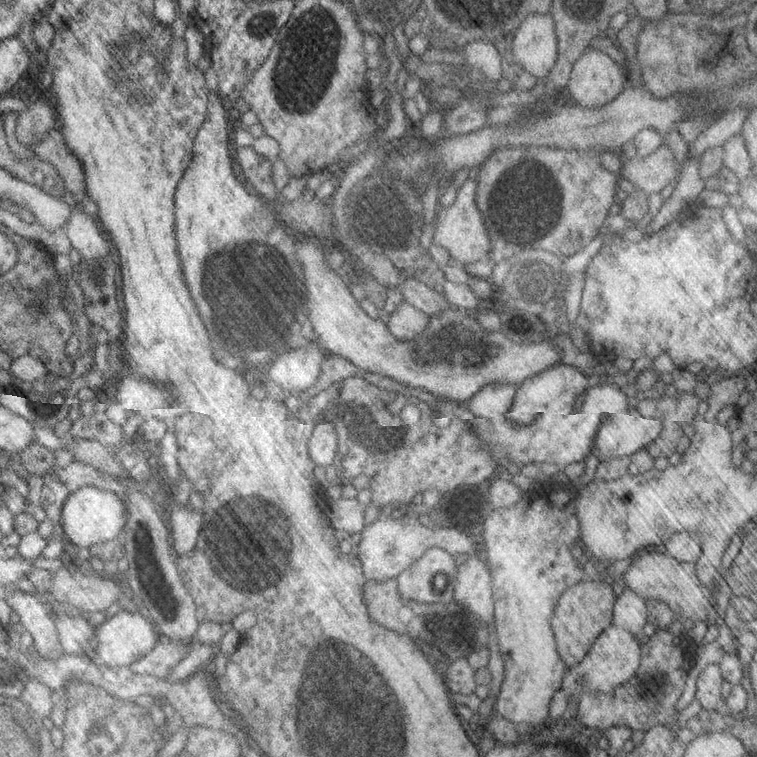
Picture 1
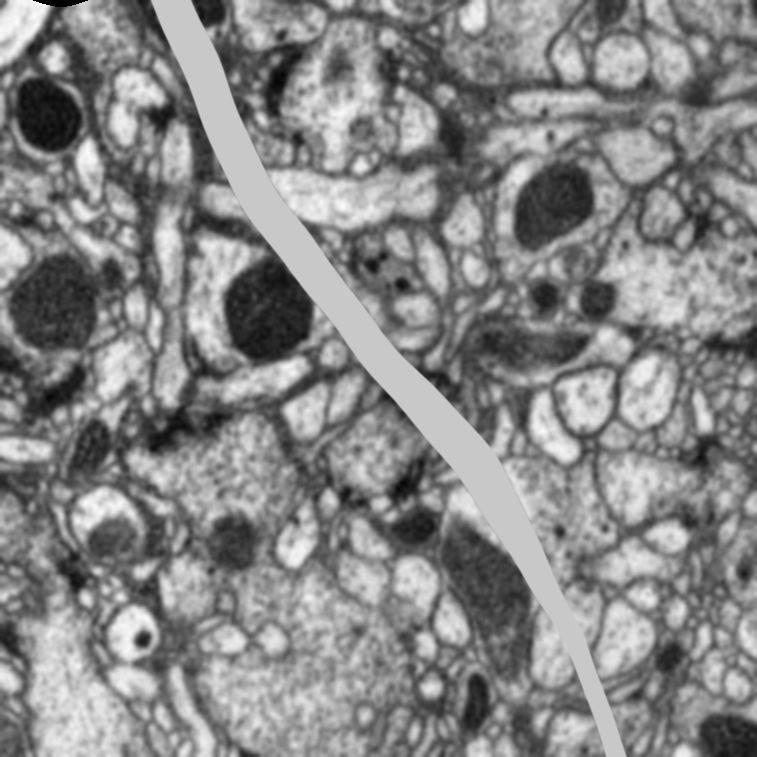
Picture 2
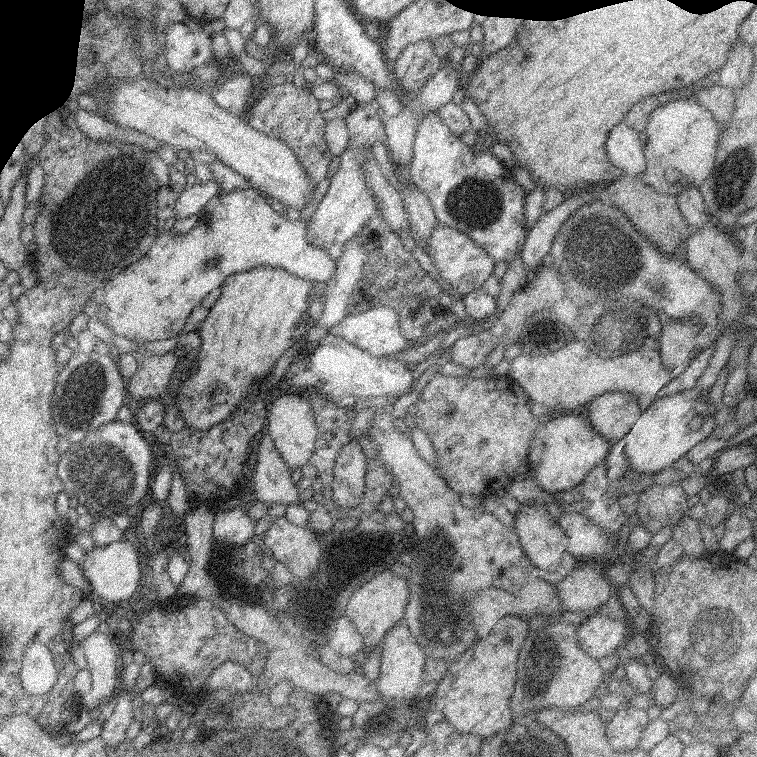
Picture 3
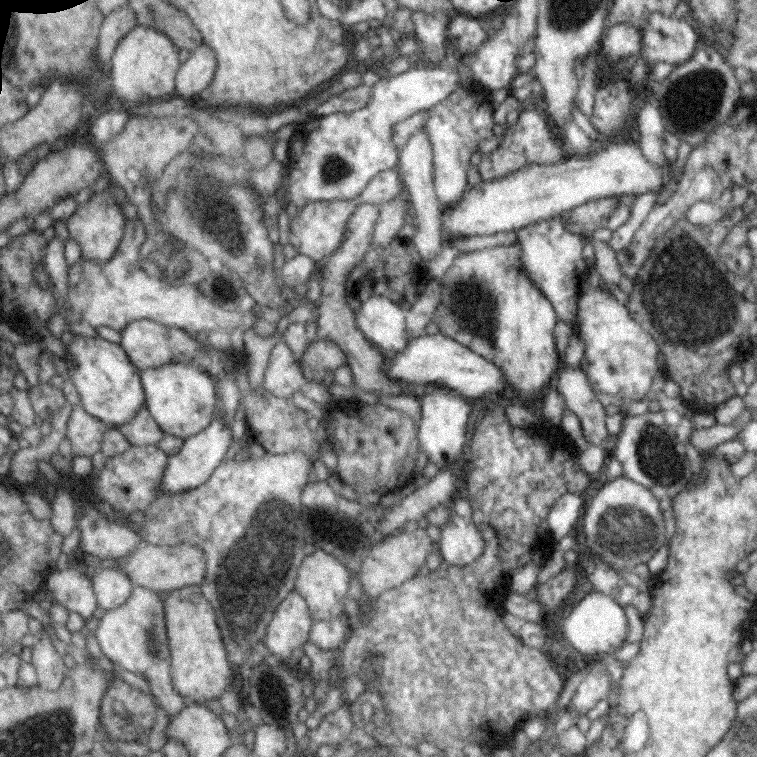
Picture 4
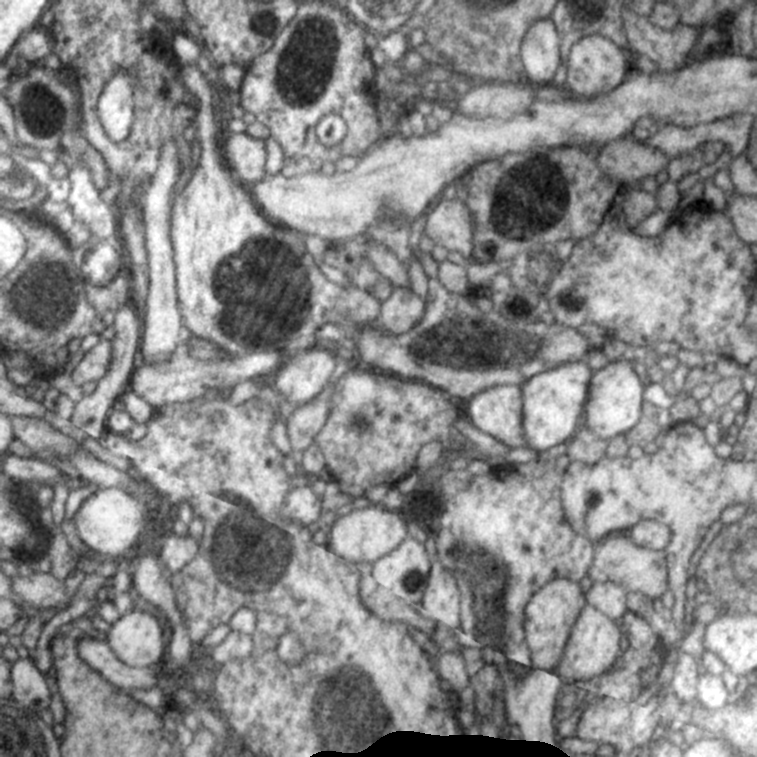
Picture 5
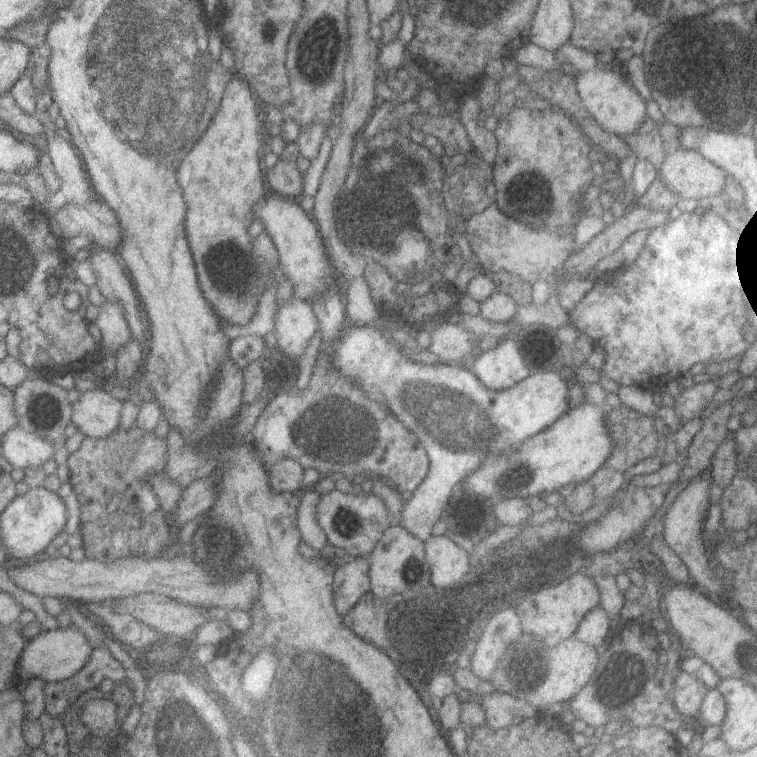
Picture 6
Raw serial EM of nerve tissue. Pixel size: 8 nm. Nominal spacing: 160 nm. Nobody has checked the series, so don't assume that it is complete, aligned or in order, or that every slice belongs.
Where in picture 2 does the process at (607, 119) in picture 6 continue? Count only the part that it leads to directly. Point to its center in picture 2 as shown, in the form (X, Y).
(621, 63)

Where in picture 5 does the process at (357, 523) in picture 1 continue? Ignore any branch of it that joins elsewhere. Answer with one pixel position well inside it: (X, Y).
(304, 505)

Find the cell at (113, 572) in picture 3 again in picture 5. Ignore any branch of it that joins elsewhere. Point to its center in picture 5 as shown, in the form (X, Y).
(137, 638)

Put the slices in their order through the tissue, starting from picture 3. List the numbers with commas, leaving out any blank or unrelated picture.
3, 4, 2, 5, 1, 6

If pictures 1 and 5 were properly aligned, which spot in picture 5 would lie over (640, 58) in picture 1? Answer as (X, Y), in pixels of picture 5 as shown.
(640, 52)

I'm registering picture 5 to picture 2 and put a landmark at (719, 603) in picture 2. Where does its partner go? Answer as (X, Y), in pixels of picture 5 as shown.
(696, 601)

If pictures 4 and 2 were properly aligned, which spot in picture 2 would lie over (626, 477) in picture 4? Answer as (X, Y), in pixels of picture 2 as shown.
(122, 482)

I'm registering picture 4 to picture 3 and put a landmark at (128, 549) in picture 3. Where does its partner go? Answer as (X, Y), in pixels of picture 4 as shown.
(568, 598)

